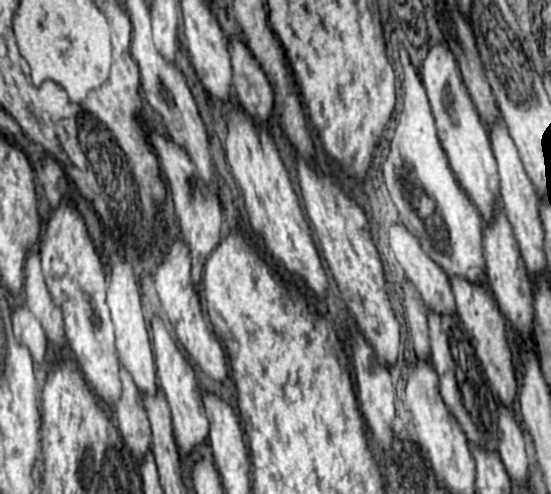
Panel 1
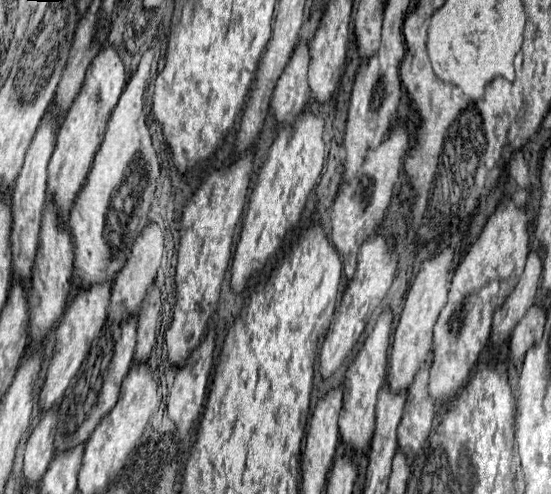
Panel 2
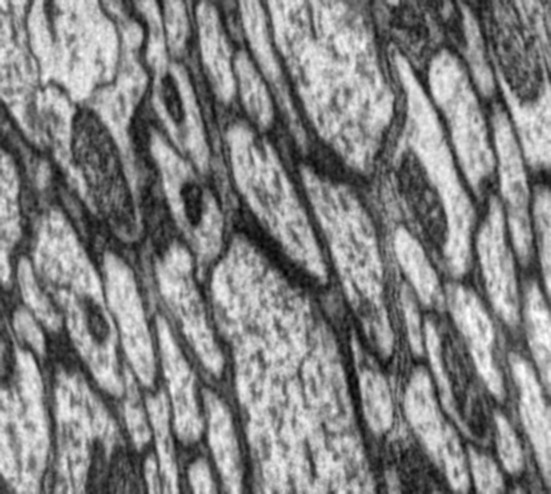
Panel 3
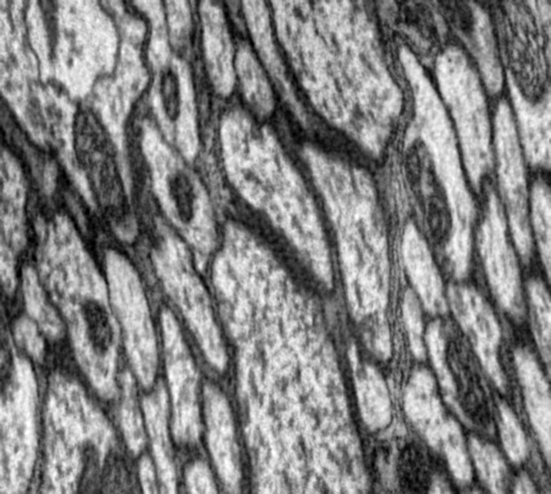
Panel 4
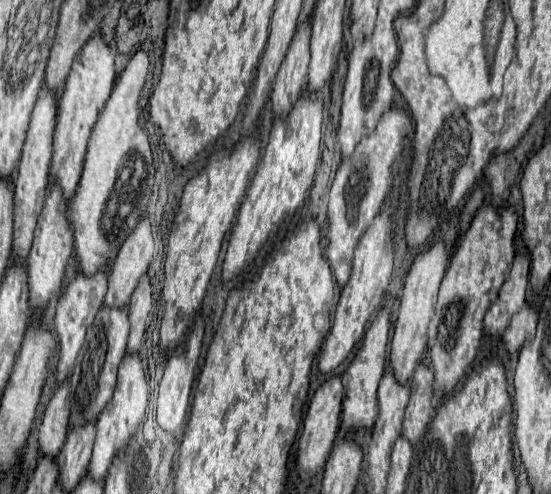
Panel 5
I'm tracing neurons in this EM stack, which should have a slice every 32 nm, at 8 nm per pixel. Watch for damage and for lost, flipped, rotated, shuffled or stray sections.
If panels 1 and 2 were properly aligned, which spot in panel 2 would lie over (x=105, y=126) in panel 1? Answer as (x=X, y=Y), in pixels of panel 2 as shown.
(x=454, y=123)

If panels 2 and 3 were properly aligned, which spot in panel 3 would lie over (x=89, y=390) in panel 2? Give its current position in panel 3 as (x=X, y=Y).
(x=463, y=391)

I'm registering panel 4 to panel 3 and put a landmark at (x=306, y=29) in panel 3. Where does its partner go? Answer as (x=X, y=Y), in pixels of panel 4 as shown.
(x=306, y=22)

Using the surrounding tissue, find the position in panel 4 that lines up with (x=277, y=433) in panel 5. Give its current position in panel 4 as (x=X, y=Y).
(x=262, y=438)

